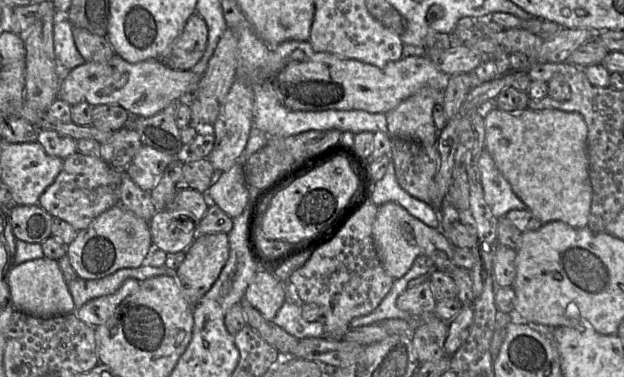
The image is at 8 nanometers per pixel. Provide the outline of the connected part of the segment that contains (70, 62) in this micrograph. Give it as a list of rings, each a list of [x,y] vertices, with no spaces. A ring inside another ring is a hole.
[[[68,20],[58,21],[53,27],[55,56],[58,63],[66,70],[72,70],[86,62],[75,45],[72,28]]]

